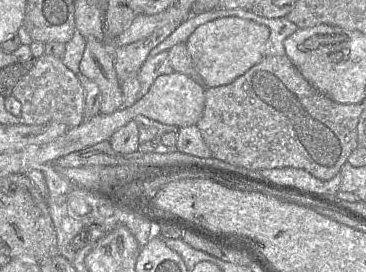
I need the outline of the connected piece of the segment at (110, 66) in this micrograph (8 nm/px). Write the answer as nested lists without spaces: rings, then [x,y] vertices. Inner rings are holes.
[[[86,39],[80,72],[94,81],[101,93],[99,114],[111,114],[122,107],[123,96],[114,66],[113,47],[107,42]]]

